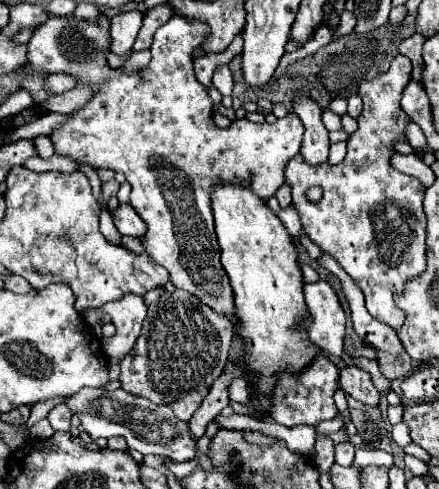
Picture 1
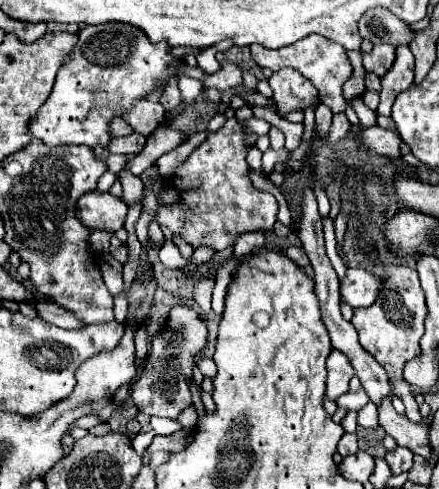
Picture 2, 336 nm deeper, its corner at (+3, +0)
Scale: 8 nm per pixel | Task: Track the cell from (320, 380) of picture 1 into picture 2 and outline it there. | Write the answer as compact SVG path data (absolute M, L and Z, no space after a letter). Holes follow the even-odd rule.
M332 350L328 360L326 360L326 368L328 368L328 384L326 384L326 398L336 402L338 396L346 394L350 390L348 382L354 376L354 368L350 366L348 358L340 352L340 350Z

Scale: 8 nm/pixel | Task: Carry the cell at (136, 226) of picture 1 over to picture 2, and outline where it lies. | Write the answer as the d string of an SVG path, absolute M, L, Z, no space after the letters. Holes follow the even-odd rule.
M90 192L78 200L78 218L90 230L116 232L124 226L128 204L112 194Z

